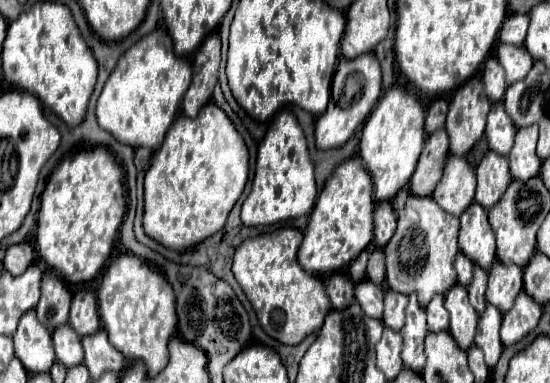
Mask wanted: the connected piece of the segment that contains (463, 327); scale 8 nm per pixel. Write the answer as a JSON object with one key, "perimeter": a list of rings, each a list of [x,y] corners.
{"perimeter":[[[456,284],[452,290],[448,290],[446,298],[446,308],[450,312],[450,336],[456,340],[458,348],[468,350],[474,342],[476,334],[476,324],[478,324],[478,314],[472,308],[468,300],[468,292],[464,286]]]}

